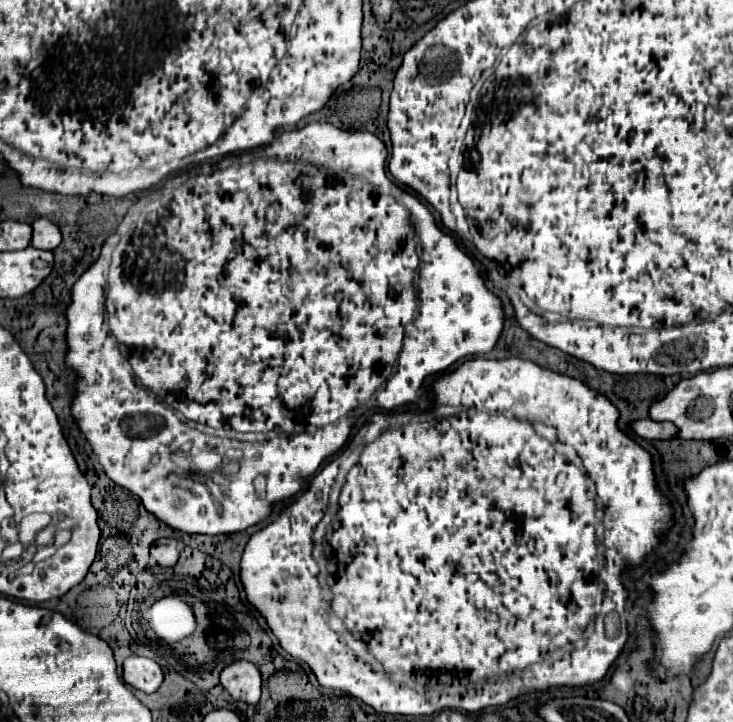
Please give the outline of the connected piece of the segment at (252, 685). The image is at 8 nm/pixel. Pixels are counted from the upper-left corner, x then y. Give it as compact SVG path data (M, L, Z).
M239 659L221 671L221 685L231 693L235 701L257 703L261 697L263 679L257 665Z

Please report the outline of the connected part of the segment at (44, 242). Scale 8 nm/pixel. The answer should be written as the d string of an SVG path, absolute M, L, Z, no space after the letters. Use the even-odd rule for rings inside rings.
M43 217L33 223L31 247L53 251L59 243L61 243L61 231L55 223L51 223L49 219L43 219Z

